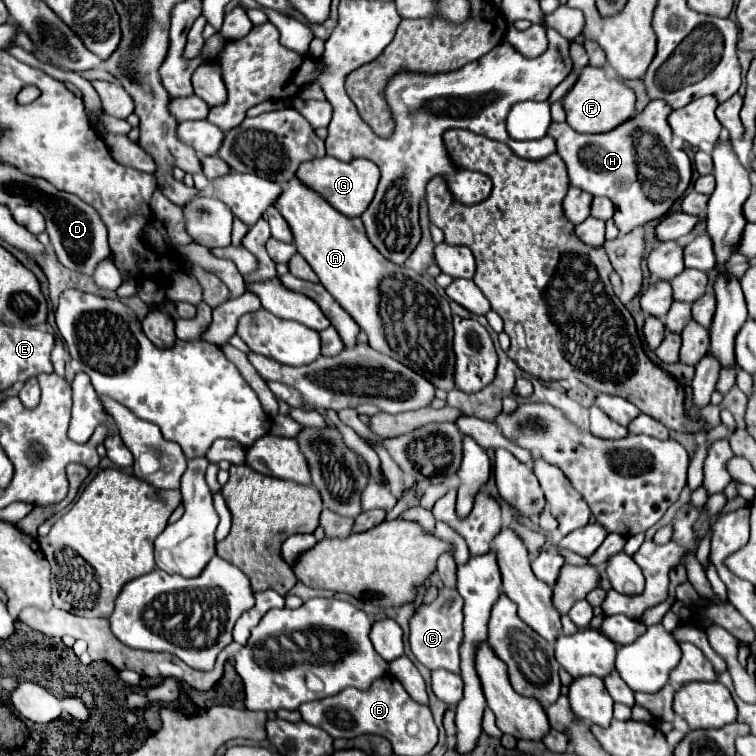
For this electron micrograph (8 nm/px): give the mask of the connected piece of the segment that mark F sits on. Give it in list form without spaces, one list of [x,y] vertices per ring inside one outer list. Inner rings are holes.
[[[586,66],[580,72],[576,84],[564,96],[562,106],[566,112],[566,122],[572,130],[584,132],[584,134],[586,132],[596,134],[596,132],[608,132],[618,124],[626,122],[628,118],[632,118],[636,112],[634,102],[636,102],[636,96],[632,88],[628,88],[624,82],[618,82],[616,78],[610,78],[604,68]]]

